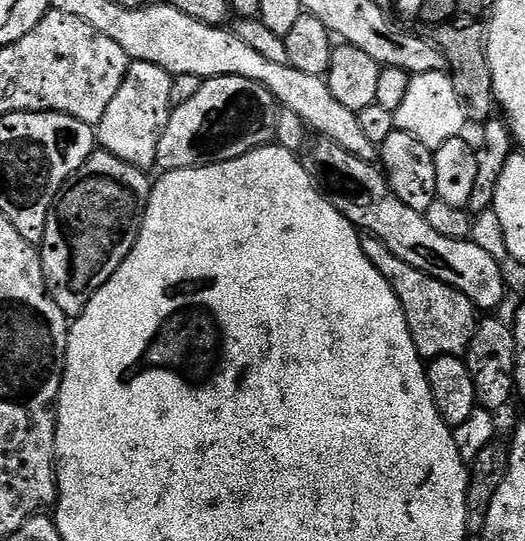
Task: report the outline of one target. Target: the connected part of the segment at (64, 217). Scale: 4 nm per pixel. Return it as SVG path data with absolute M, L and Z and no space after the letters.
M96 149L88 157L88 161L84 161L84 165L76 169L72 177L68 177L57 199L50 206L40 244L42 272L46 291L66 316L81 315L90 298L103 287L108 277L112 277L112 273L116 273L116 269L120 269L124 257L128 257L132 245L138 240L138 231L142 227L152 186L152 179L146 175L149 174L143 168L128 165L128 161L120 161L120 157L112 157L112 153Z

